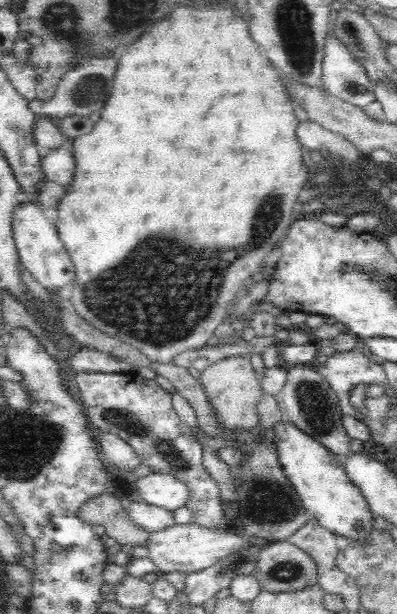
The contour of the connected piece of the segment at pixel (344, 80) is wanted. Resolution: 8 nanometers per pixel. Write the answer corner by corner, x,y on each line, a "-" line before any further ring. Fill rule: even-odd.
326,35
326,43
324,43
324,59
323,59
323,69
321,77
322,89
326,92
340,98
346,103
355,105
360,109
364,109
369,103
375,100
374,95
374,85
368,79
364,68
357,62
355,57
349,54
348,49
345,45
335,39
335,35

